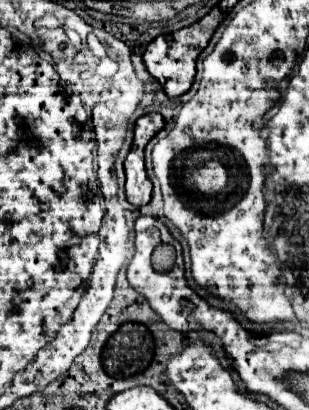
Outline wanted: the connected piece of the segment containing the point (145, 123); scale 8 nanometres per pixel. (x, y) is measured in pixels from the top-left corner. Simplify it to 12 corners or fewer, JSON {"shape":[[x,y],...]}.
{"shape":[[160,114],[136,120],[134,146],[144,150],[148,140],[164,128]]}

